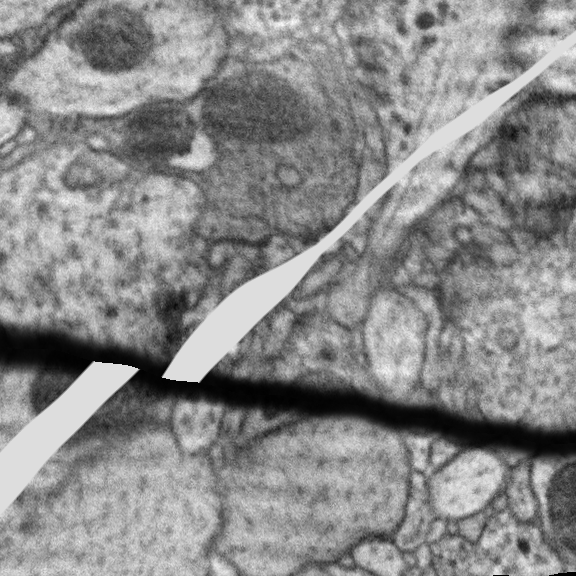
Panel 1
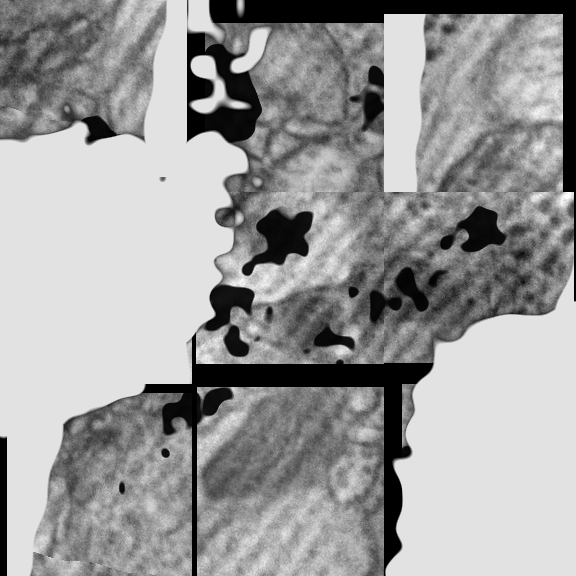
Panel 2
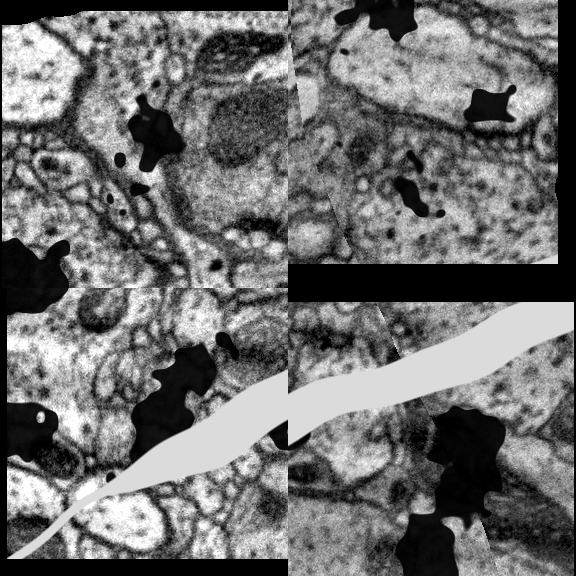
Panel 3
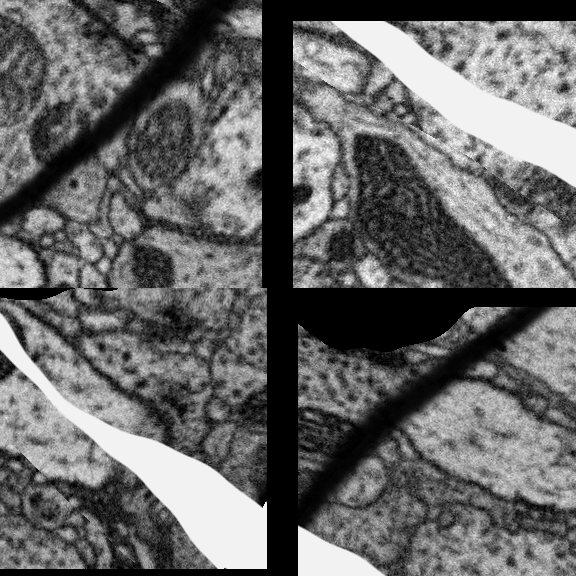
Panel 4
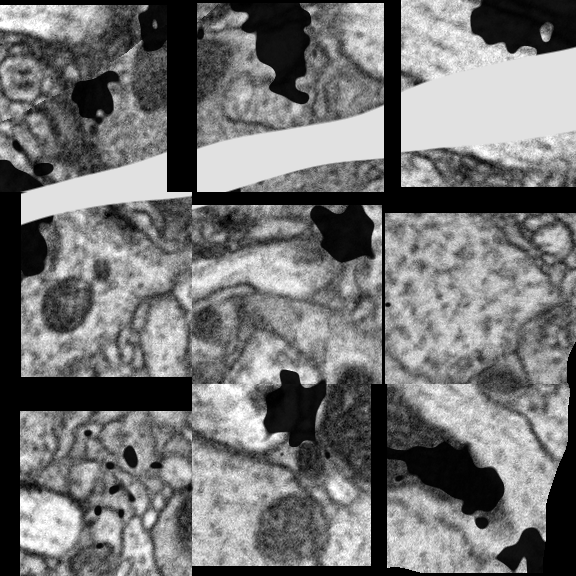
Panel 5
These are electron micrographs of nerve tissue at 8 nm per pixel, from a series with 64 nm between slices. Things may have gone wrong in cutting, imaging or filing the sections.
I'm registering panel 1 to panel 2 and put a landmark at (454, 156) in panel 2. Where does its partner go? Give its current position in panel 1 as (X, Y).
(477, 140)

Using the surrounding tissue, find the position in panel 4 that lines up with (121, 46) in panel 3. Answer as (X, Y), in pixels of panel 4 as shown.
(167, 391)

